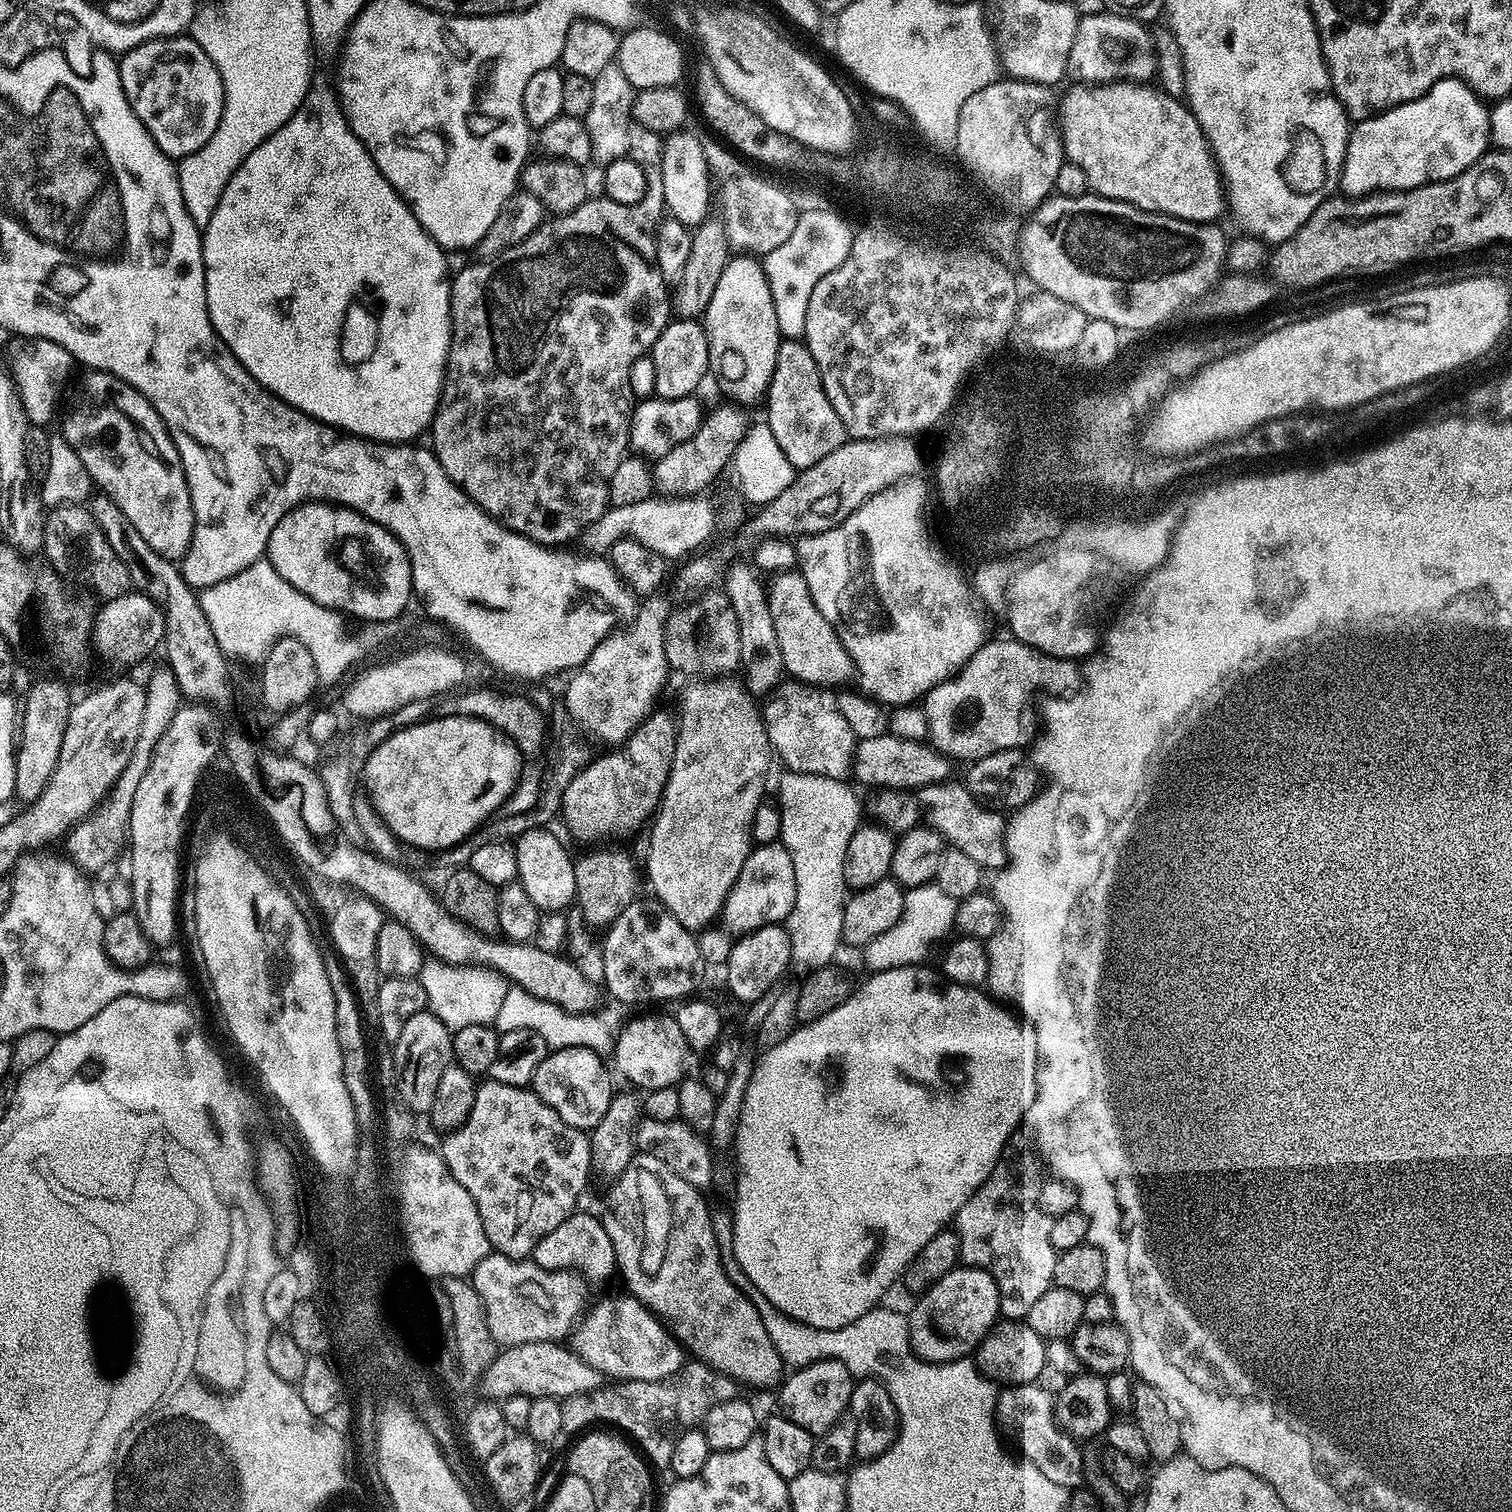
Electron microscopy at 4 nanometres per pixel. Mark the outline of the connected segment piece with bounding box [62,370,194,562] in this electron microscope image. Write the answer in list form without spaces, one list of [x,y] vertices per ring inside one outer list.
[[[88,370],[83,373],[80,385],[72,396],[72,405],[64,416],[64,440],[72,447],[74,454],[82,458],[82,466],[90,474],[93,485],[103,495],[110,497],[114,506],[130,518],[134,530],[146,538],[147,544],[167,560],[179,561],[186,554],[192,541],[194,528],[194,510],[190,502],[190,490],[184,477],[182,458],[162,422],[156,413],[156,405],[137,388],[130,387],[125,380],[119,380],[111,372]]]

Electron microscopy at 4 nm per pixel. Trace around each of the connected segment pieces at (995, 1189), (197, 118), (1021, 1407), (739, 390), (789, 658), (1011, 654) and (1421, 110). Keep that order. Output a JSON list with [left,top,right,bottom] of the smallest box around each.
[[954,1134,1058,1320],[130,34,224,162],[995,1383,1084,1490],[702,254,782,406],[766,570,854,686],[923,638,1082,761],[1338,80,1490,198]]

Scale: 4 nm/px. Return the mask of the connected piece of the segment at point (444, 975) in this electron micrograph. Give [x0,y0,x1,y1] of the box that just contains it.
[418,958,510,1032]

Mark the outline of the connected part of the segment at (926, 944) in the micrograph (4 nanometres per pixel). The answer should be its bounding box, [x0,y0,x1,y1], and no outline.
[863,882,958,972]

